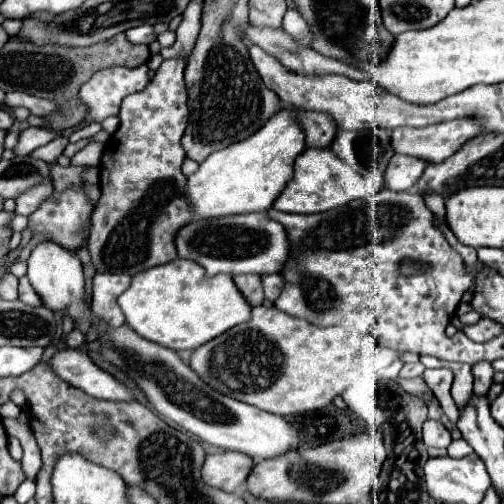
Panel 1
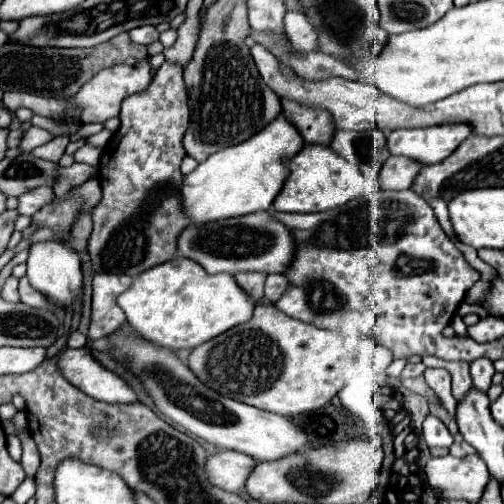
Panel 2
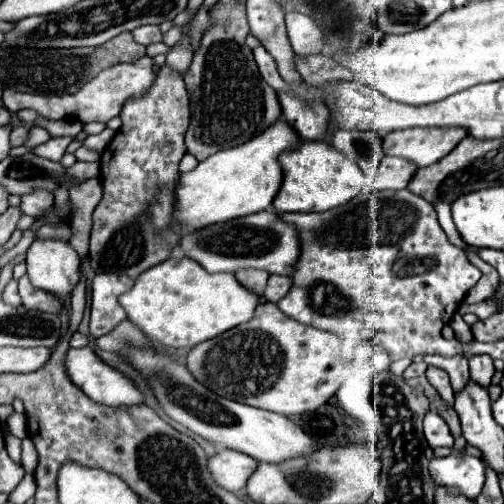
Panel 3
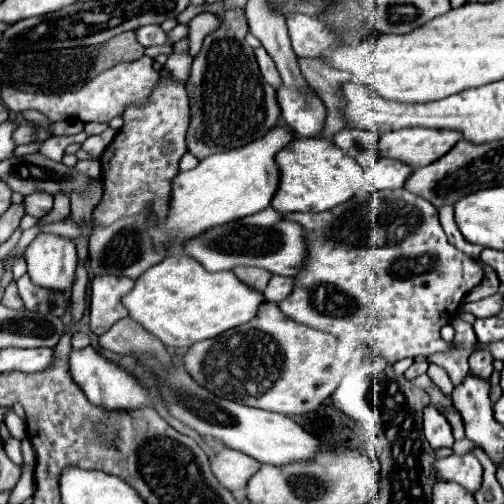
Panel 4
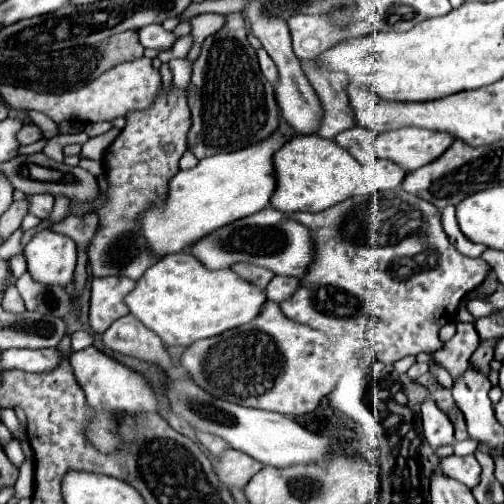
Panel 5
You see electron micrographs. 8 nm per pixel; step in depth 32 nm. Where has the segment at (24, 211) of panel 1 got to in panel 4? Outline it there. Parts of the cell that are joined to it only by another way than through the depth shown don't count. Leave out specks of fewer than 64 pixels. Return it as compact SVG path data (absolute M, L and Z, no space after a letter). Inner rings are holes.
M34 192L30 196L24 196L26 212L36 218L44 218L52 210L52 202L54 202L54 196L46 192Z

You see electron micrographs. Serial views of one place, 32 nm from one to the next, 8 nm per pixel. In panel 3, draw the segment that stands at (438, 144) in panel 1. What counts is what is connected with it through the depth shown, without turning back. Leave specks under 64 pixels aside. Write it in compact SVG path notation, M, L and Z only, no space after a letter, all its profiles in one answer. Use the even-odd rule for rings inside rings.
M406 128L386 134L382 148L386 156L398 156L422 168L452 152L464 136L462 128Z

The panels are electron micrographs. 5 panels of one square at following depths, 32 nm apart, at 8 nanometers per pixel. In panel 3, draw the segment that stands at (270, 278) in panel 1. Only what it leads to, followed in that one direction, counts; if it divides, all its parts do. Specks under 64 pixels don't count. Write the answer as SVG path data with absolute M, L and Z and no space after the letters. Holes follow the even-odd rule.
M270 276L268 286L264 290L264 298L268 302L280 302L288 294L290 288L292 288L292 278L288 278L288 276Z

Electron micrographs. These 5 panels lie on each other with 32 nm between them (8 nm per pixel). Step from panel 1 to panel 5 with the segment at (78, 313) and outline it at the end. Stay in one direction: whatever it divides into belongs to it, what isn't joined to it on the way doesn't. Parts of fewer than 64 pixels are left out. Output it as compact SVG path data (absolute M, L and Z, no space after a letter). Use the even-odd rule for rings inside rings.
M50 228L38 230L24 248L28 272L42 284L66 286L74 276L76 244Z

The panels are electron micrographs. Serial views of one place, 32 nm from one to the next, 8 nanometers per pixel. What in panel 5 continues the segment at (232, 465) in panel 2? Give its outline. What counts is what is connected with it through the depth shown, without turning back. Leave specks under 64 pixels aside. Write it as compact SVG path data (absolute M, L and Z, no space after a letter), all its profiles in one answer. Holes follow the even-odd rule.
M228 448L218 460L214 460L214 466L216 474L220 476L220 482L228 488L244 488L250 482L250 478L264 468L264 464L260 464L252 456L232 448Z

